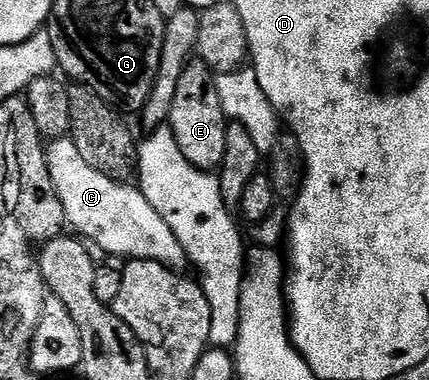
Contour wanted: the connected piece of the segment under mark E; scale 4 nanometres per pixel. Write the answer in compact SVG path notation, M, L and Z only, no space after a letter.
M192 59L177 83L177 96L173 98L173 111L169 118L169 127L181 147L181 155L193 163L193 167L215 171L225 159L226 129L229 119L221 107L221 95L217 95L216 74L212 73L204 61Z

